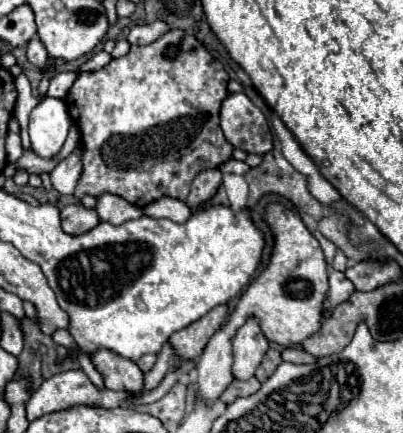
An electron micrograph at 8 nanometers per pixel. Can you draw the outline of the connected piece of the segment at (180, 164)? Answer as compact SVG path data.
M170 29L168 33L164 33L160 39L156 39L150 45L144 45L144 47L142 45L132 45L128 55L112 59L106 67L102 67L98 71L80 73L80 77L74 81L72 89L66 95L66 107L68 107L68 113L70 113L72 121L76 123L78 131L80 131L80 147L82 147L82 177L76 185L74 197L82 199L86 195L100 197L104 193L112 193L112 195L118 195L118 197L126 199L128 203L132 203L136 207L146 207L160 197L174 197L174 199L186 201L188 191L190 191L190 183L202 169L220 167L222 163L226 163L232 157L232 145L224 139L224 133L220 131L220 115L218 115L220 113L220 103L224 101L224 95L228 95L226 83L228 83L228 73L224 71L220 61L216 61L194 35L190 35L186 31L180 31L180 29Z

